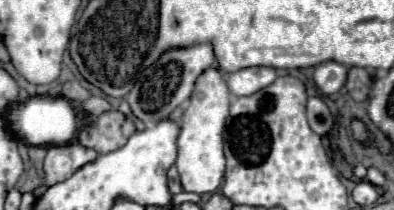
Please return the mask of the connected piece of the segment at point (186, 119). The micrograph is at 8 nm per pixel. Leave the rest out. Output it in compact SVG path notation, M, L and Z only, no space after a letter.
M210 66L206 68L192 90L190 104L186 106L182 120L180 120L180 136L178 136L178 158L176 158L176 168L180 172L182 188L186 192L196 192L196 194L212 194L222 182L224 176L224 144L222 144L222 132L224 132L224 122L228 116L228 106L230 106L230 92L224 80L224 74Z

